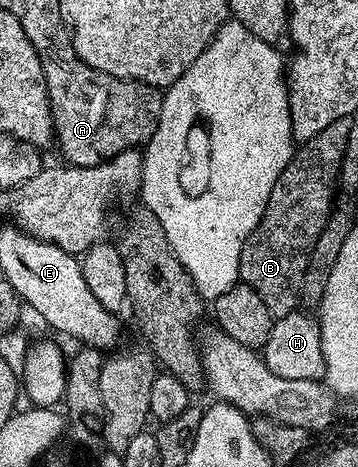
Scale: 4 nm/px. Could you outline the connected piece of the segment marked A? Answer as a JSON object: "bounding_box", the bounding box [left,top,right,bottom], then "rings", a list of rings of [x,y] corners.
{"bounding_box":[42,58,163,165],"rings":[[[76,58],[76,63],[68,67],[52,65],[50,69],[42,70],[46,80],[50,110],[54,116],[56,145],[62,148],[62,153],[70,165],[96,165],[109,160],[117,153],[129,149],[137,150],[145,146],[156,131],[162,110],[163,94],[153,85],[145,85],[142,81],[125,81],[104,71],[96,71],[80,58]]]}

